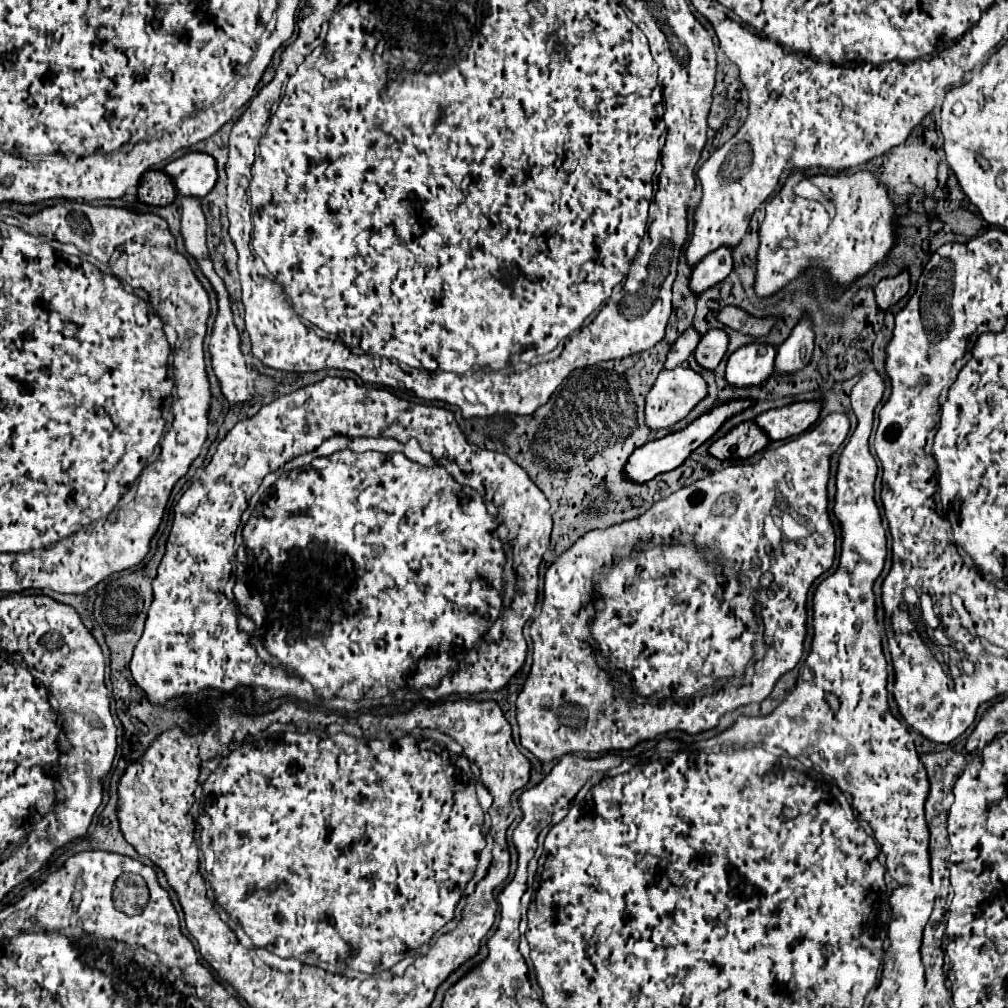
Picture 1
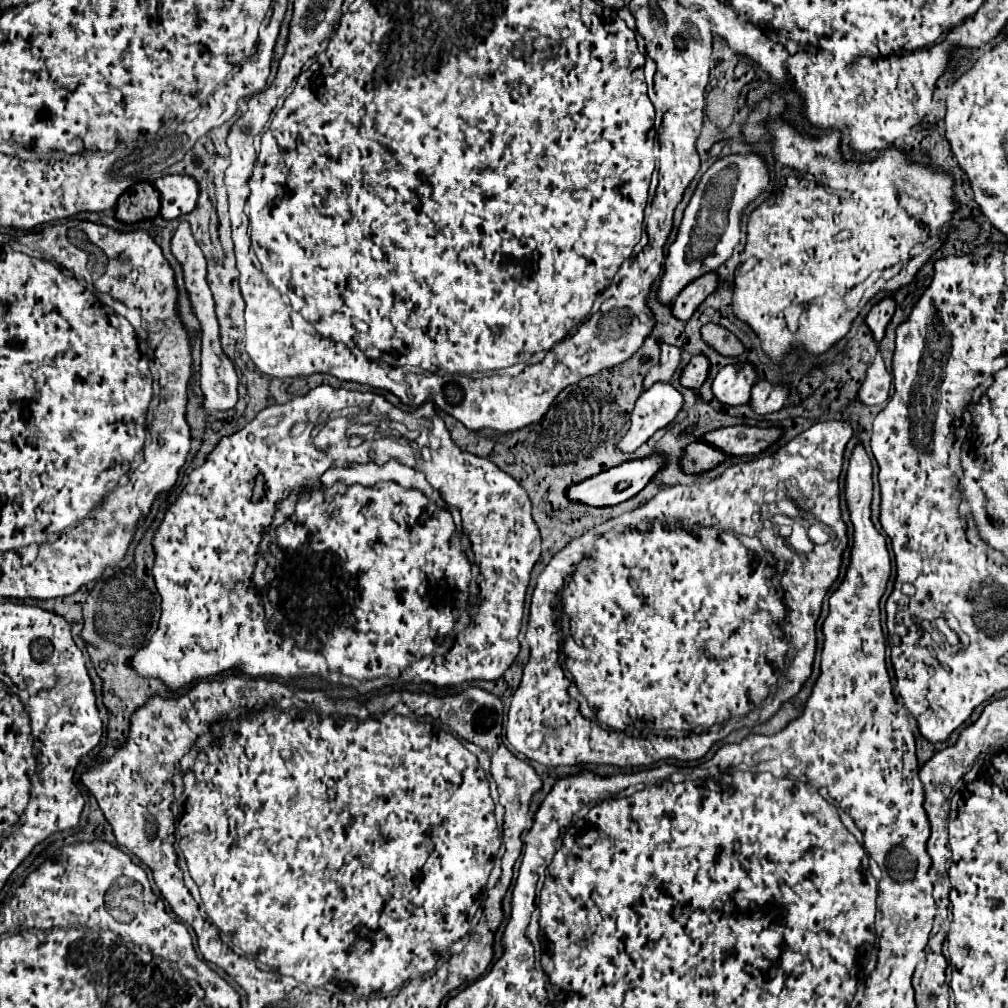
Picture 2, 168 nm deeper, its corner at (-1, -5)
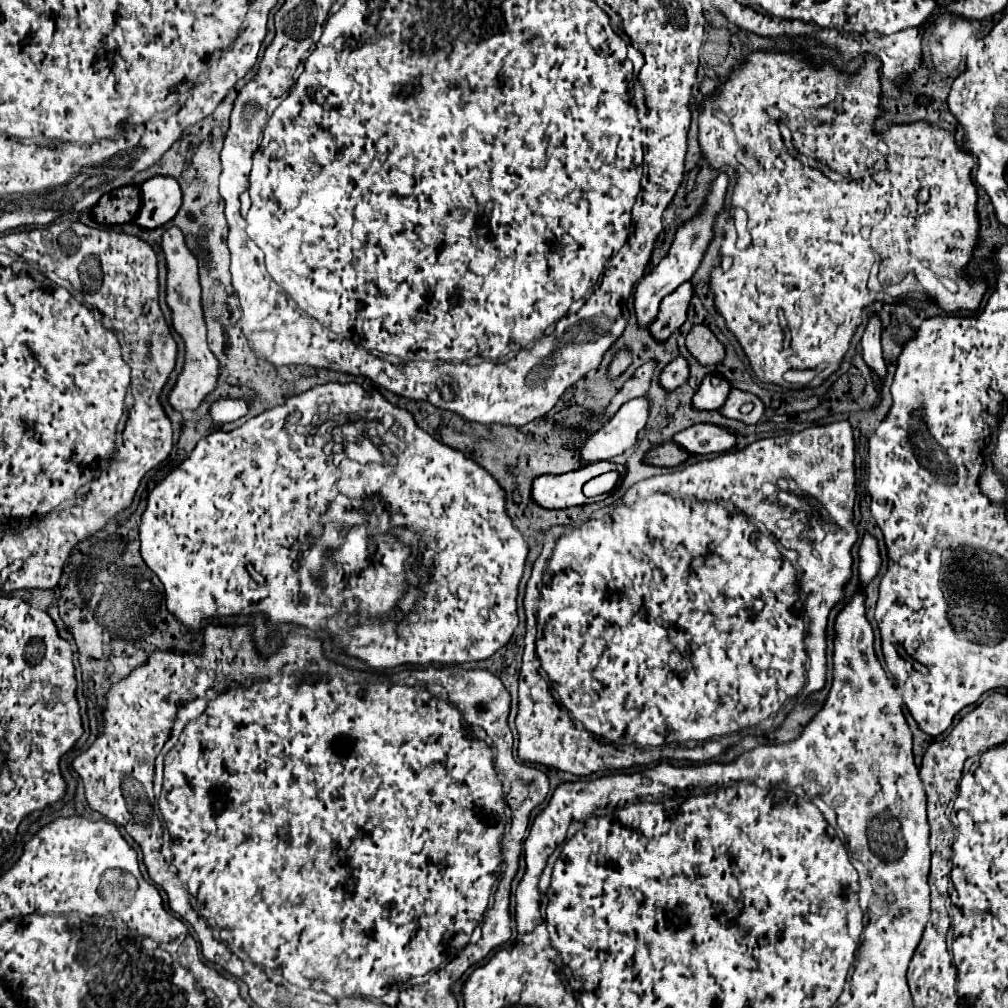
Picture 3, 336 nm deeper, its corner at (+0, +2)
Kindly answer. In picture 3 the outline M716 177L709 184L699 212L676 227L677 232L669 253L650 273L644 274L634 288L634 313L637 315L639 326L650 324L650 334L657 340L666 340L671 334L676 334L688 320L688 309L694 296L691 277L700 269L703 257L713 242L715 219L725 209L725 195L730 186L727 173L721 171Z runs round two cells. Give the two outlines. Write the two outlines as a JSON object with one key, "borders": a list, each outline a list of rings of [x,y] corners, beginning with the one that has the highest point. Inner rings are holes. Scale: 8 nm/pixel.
{"borders":[[[[721,171],[716,177],[709,184],[708,192],[704,201],[702,201],[699,212],[676,227],[675,239],[673,239],[666,257],[663,257],[659,265],[651,269],[647,275],[644,274],[642,279],[636,283],[632,296],[634,299],[634,313],[637,315],[639,326],[651,324],[657,318],[662,299],[673,293],[679,285],[691,280],[691,277],[700,269],[703,257],[705,257],[711,242],[713,242],[715,219],[725,209],[725,195],[727,195],[727,189],[730,186],[727,173]]],[[[691,280],[666,295],[659,306],[657,318],[650,324],[650,334],[657,340],[666,340],[671,334],[676,334],[681,325],[688,320],[688,309],[693,296]]]]}

